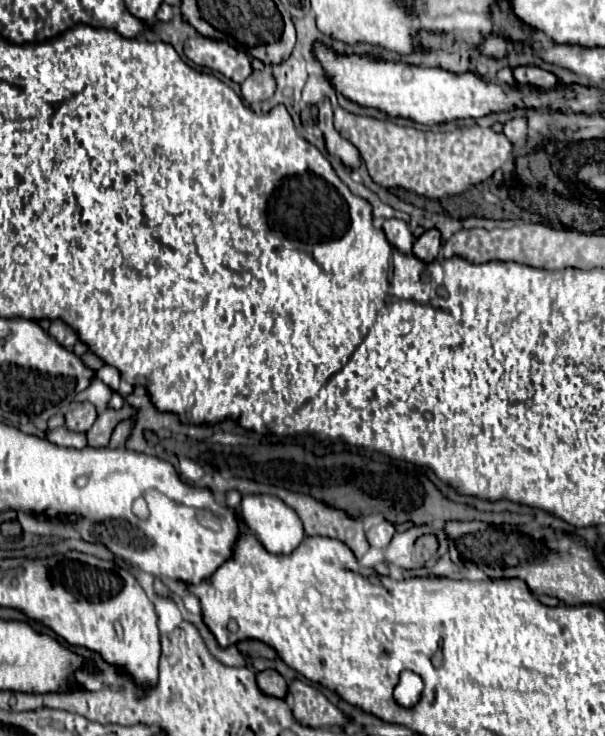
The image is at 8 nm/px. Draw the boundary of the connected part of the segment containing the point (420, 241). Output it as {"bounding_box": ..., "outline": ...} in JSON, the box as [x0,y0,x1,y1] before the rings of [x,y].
{"bounding_box":[412,228,442,262],"outline":[[[430,228],[430,230],[426,230],[422,236],[416,238],[412,252],[414,252],[416,258],[420,258],[420,260],[424,260],[424,262],[432,262],[432,260],[436,260],[438,254],[440,254],[440,244],[442,244],[440,232],[438,232],[436,228]]]}

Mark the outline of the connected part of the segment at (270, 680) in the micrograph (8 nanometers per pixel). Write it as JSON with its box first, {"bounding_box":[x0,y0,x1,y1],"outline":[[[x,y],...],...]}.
{"bounding_box":[256,670,288,698],"outline":[[[266,670],[256,674],[256,684],[262,694],[272,694],[272,698],[286,698],[288,684],[276,670]]]}

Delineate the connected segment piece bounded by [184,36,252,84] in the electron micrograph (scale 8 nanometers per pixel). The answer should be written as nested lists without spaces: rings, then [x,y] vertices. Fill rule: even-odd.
[[[188,38],[184,44],[184,54],[198,66],[224,74],[234,82],[244,82],[252,74],[252,64],[244,50],[228,46],[222,38]]]

